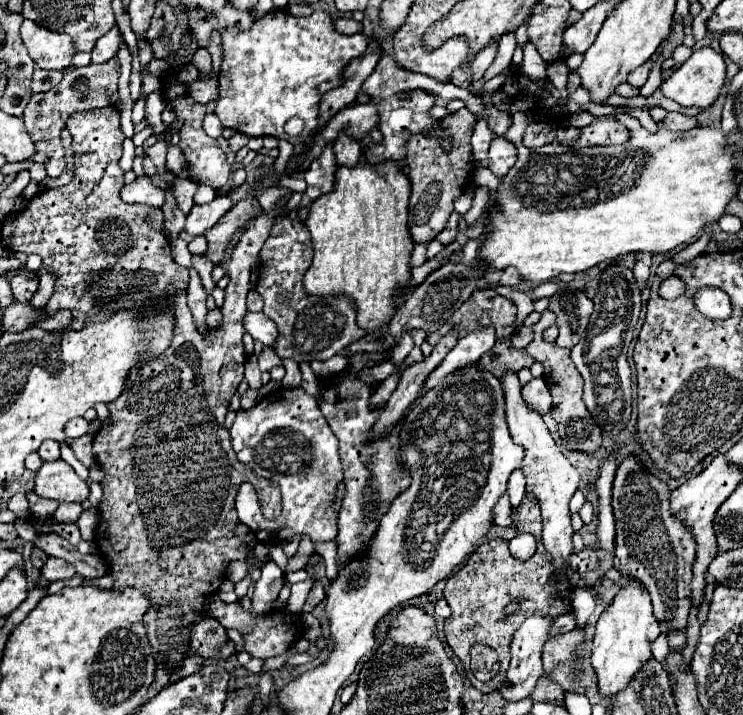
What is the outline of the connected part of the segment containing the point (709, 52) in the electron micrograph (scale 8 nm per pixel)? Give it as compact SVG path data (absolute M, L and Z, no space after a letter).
M700 48L700 50L694 50L694 54L668 80L664 80L660 88L666 98L672 98L674 102L678 102L684 108L694 106L694 108L706 110L722 94L724 80L726 80L726 62L724 62L722 54L714 52L712 48Z

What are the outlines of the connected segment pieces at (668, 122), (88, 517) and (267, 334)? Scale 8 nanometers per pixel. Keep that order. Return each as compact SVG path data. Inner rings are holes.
M678 112L672 113L666 116L666 120L662 122L662 126L670 128L670 130L690 130L690 128L697 126L697 120L694 116L688 116Z
M94 508L82 512L82 516L78 518L78 528L82 532L82 538L92 542L94 540L94 534L96 534L96 528L98 528L98 512Z
M248 312L244 316L244 328L254 340L262 342L264 346L272 346L278 338L278 326L264 312Z

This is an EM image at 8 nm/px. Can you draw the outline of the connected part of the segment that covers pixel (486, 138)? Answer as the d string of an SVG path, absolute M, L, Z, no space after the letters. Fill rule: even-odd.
M478 120L472 134L472 154L474 154L474 160L478 160L478 166L488 166L488 148L490 148L492 136L494 134L486 126L486 122Z

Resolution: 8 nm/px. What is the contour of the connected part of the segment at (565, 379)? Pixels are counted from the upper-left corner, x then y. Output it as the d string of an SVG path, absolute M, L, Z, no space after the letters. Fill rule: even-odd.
M544 310L540 322L534 326L534 340L528 344L526 352L544 366L544 378L554 398L554 420L558 424L560 438L566 442L566 448L584 452L584 454L594 454L602 444L602 428L596 424L596 420L590 416L590 412L582 402L582 386L584 386L582 376L570 358L570 350L542 340L542 330L554 322L556 322L556 314L550 310Z

